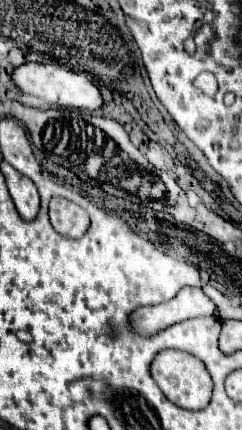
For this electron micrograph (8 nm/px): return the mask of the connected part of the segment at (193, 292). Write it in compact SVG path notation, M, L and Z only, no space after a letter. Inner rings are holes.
M185 286L171 302L159 306L141 307L135 312L133 330L137 334L149 337L157 330L167 328L169 324L189 320L195 316L215 316L217 306L203 294L201 288Z

